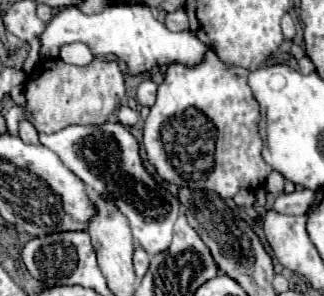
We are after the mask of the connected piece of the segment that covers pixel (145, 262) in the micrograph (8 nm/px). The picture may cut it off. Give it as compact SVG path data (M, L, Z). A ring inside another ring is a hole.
M135 246L133 266L135 266L135 270L137 270L137 276L139 276L139 278L141 278L141 276L147 272L147 268L149 268L149 256L147 256L147 252L145 252L141 246Z

